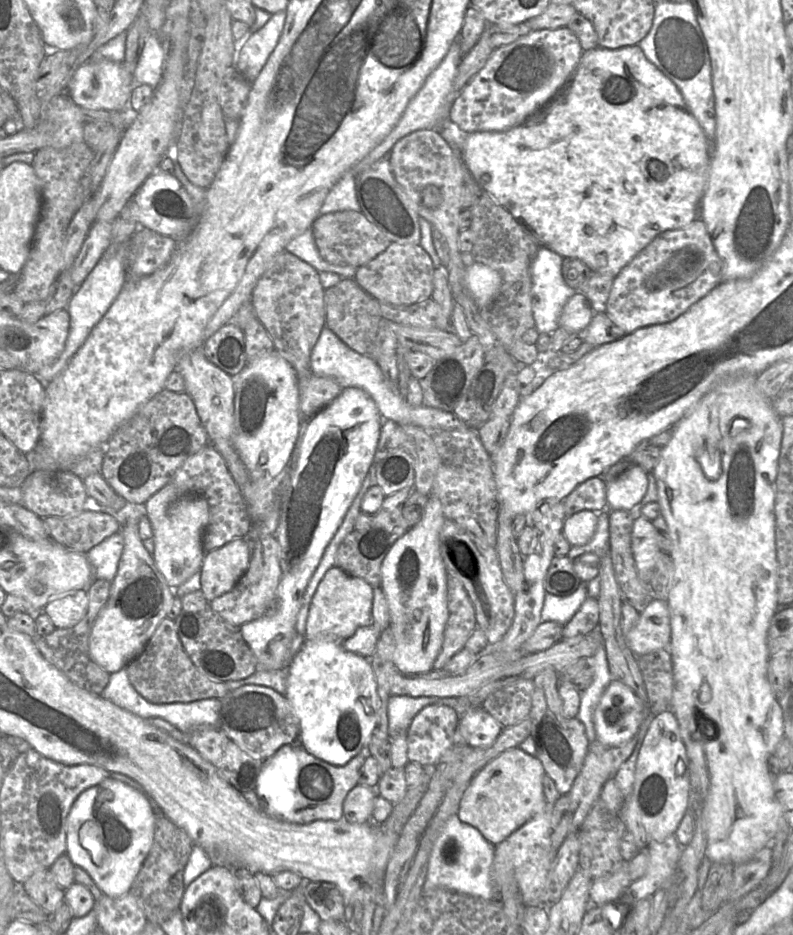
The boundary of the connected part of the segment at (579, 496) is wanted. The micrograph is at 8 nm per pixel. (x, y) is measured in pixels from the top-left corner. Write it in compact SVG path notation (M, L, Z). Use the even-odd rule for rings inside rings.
M592 477L579 484L565 499L566 516L582 510L600 512L607 507L607 482L602 477Z

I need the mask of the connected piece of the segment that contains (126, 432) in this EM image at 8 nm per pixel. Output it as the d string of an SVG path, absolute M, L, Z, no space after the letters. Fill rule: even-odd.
M163 389L113 432L105 447L101 474L115 493L128 503L146 503L154 493L170 482L176 470L186 459L207 444L209 444L209 437L191 396L186 391L172 392Z

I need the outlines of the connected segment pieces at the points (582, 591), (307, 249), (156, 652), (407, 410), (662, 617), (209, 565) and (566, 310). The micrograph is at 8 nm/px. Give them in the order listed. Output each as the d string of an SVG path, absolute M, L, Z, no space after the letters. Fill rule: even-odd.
M582 583L575 592L568 596L546 593L541 612L542 622L556 621L564 626L576 614L588 596L585 583Z
M312 227L293 238L287 244L286 250L310 264L318 272L333 272L342 278L353 278L358 269L353 266L331 264L323 259L315 244Z
M164 618L148 640L143 651L125 667L135 691L155 704L188 703L224 697L230 690L225 682L216 682L204 675L190 660L178 637L174 620Z
M324 327L310 355L310 369L313 375L334 379L342 388L358 387L374 400L383 420L396 420L400 426L415 425L423 428L430 436L436 430L462 428L468 426L459 420L453 412L420 405L409 406L401 398L398 383L388 381L381 368L369 355L360 355L347 347L330 329Z
M653 599L627 634L628 647L636 656L668 648L671 639L670 612L666 601Z
M234 539L205 552L200 568L200 590L208 602L230 591L249 565L246 540Z
M577 291L563 307L560 326L571 333L582 333L592 321L594 313L586 296Z

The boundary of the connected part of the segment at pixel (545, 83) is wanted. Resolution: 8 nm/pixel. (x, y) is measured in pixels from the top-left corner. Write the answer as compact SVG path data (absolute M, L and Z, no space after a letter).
M568 27L532 31L511 44L501 46L492 52L484 67L456 96L448 120L466 134L480 131L505 131L521 125L547 105L567 84L583 54L578 38Z

